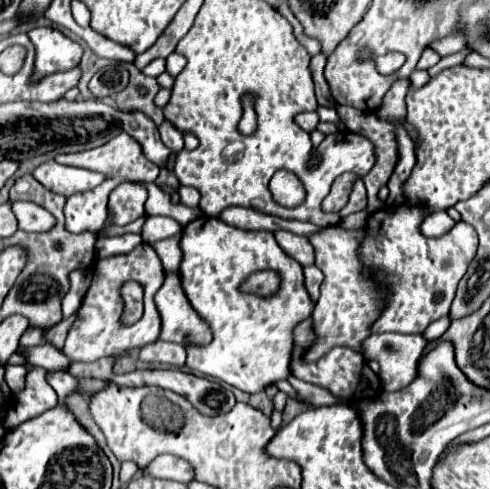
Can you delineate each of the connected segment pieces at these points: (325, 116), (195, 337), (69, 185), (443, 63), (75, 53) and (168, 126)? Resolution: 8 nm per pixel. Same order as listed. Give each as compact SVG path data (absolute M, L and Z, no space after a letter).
M317 106L317 114L319 114L319 118L321 118L323 122L335 122L335 124L339 126L339 130L345 130L345 128L341 126L339 118L337 118L337 112L335 112L335 108L325 108L325 106Z
M165 274L165 284L155 294L155 304L161 316L161 340L177 344L201 344L203 336L211 336L209 326L189 306L177 274Z
M55 160L41 164L33 172L33 176L45 188L49 188L57 194L63 194L63 196L93 190L95 186L105 182L105 174L101 174L101 172L91 172L91 170L83 170L83 168L75 168L75 166L63 166L63 164L57 164Z
M467 46L463 50L461 50L461 52L444 57L443 59L439 61L439 63L437 63L432 68L428 69L428 73L430 77L431 78L435 77L439 72L441 72L442 70L446 68L450 68L450 67L461 64L463 60L465 59L465 56L471 53L471 51L472 51L471 48Z
M33 28L29 38L35 46L35 78L47 76L47 70L71 70L81 60L81 46L55 28Z
M165 120L161 126L159 126L159 134L161 134L161 140L167 148L173 148L173 152L179 152L179 148L183 148L183 136L173 128L173 124Z

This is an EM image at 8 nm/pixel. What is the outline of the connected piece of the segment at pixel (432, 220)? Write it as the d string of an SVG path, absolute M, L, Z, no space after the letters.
M437 212L437 214L431 214L429 218L425 218L425 222L423 222L423 226L421 226L421 232L423 232L425 236L435 236L435 238L439 238L439 236L447 234L453 226L455 226L455 220L451 220L451 218L447 216L447 212Z

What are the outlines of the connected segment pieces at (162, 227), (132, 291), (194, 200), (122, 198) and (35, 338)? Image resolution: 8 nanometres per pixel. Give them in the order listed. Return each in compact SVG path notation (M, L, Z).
M161 216L161 218L147 218L141 236L143 236L143 242L153 244L157 240L177 236L179 232L181 232L181 224L179 222L175 222L173 218Z
M125 282L121 288L122 324L135 324L143 316L143 288L137 282Z
M181 186L178 190L180 202L191 207L198 207L200 201L200 193L194 187Z
M133 182L119 184L109 196L109 208L113 212L113 222L117 226L125 226L137 220L139 216L143 216L145 200L147 200L145 186L133 184Z
M27 328L27 332L21 336L21 344L25 344L25 346L33 346L33 344L45 344L43 330L39 330L39 328Z

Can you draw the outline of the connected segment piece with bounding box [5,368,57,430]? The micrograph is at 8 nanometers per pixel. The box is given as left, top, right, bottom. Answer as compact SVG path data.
M33 368L27 374L27 388L11 400L5 428L11 430L21 422L35 418L45 410L51 410L53 406L57 406L57 394L45 382L45 368Z

